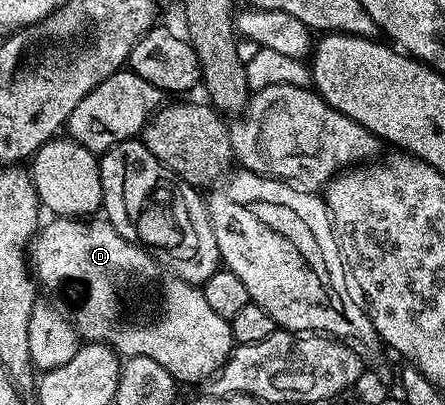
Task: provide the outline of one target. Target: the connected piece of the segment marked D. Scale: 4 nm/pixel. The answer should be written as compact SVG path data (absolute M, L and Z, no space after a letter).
M55 218L52 221L52 224L44 223L38 229L37 235L29 245L30 271L33 273L40 289L45 290L45 288L48 288L51 292L59 292L63 287L67 287L71 291L71 296L75 299L73 323L75 331L79 333L80 337L92 344L107 344L109 347L114 348L116 353L123 358L128 356L153 358L153 362L159 363L160 366L165 366L165 370L169 370L169 374L180 385L199 384L202 380L203 383L210 381L211 377L222 368L224 362L231 357L233 341L231 339L230 323L225 318L221 318L221 314L213 314L213 310L209 310L209 302L205 302L202 287L189 284L168 272L167 269L162 268L146 250L139 248L125 238L121 238L121 234L117 234L117 230L105 218Z

